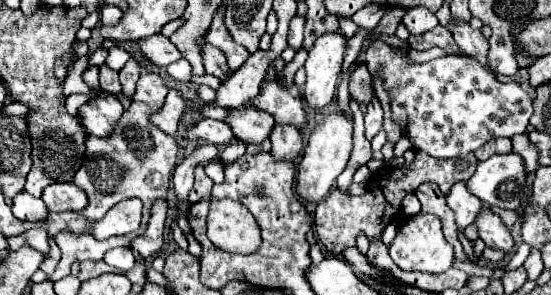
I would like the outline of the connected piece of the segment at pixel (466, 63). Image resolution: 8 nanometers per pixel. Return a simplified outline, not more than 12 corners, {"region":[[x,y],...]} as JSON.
{"region":[[374,39],[392,121],[436,159],[526,133],[532,99],[478,61]]}

